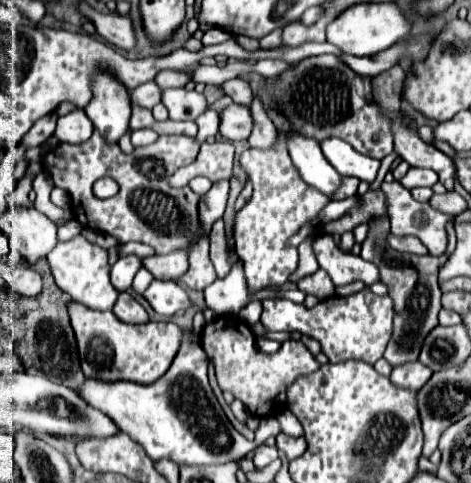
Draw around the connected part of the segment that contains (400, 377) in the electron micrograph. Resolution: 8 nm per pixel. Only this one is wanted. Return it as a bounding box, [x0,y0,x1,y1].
[391,362,433,390]

